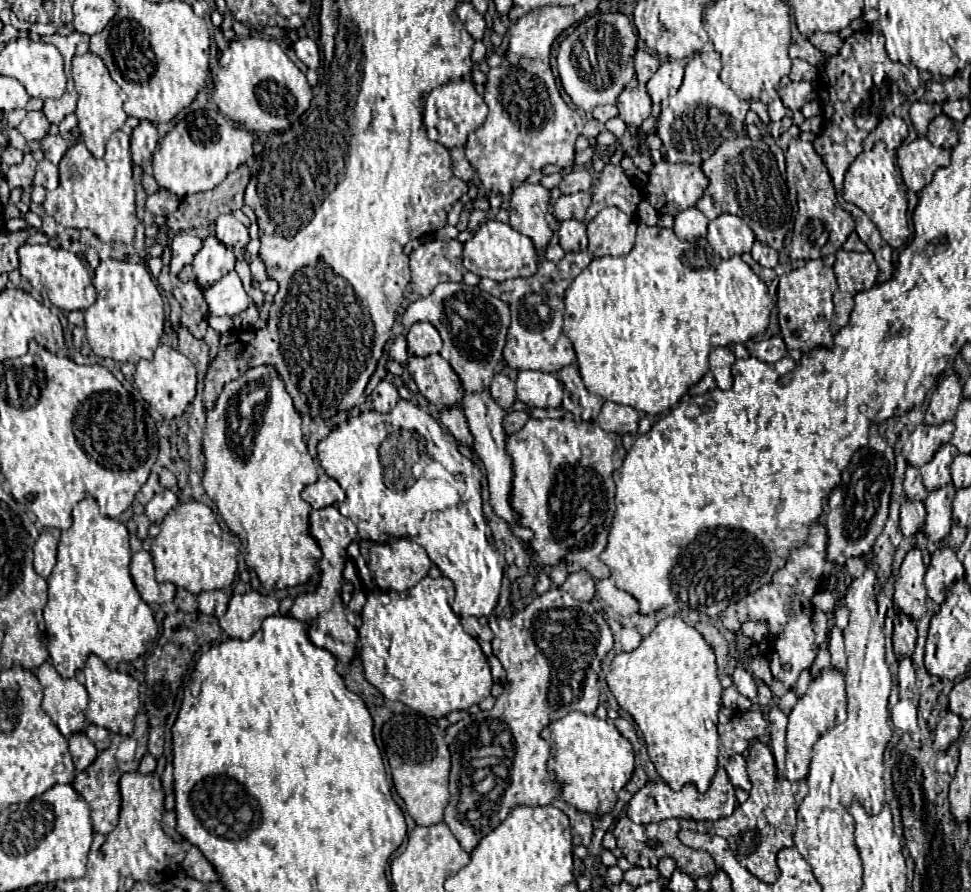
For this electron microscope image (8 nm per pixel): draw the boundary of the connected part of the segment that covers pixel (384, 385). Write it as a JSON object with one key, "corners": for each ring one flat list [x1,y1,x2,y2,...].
{"corners":[[380,381,378,387,372,391,372,407,378,413,388,413,392,411,392,407,398,403,398,391,392,383,388,381]]}

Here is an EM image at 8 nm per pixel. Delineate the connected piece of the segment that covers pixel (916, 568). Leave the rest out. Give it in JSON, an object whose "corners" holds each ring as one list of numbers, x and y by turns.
{"corners":[[914,547,912,551,906,553,904,563,900,565,900,571,898,571,896,583,894,583,894,589,896,589,894,605,898,605,914,621,918,621,928,611,924,573,926,573,926,563,924,563,922,551,918,547]]}

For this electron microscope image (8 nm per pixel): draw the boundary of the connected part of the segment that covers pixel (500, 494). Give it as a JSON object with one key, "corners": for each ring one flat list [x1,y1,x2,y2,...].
{"corners":[[438,283,428,297,422,297,406,307,402,317,404,329,410,329,410,325,418,321,432,323,444,341,442,357,458,373,466,391,462,409,474,435,474,451,482,459,488,473,490,503,496,515,502,517,512,527,514,535,526,545,534,537,534,533,530,529,522,529,520,525,516,525,518,515,510,507,512,463,506,453,506,433,502,427,502,419,508,411,498,407,490,395,490,381,494,377,496,365,502,361,502,349,506,345,506,333,510,327,510,309,504,301,492,297,490,293,478,287,470,287,466,283]]}

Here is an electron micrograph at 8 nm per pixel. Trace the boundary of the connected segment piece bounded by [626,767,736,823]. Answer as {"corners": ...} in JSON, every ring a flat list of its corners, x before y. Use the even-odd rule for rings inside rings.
{"corners":[[718,767,716,777,710,783,710,789,706,793,700,793,694,785,684,785,682,791,672,791,666,783,646,783,628,803,626,815,634,823,654,823,670,817,682,817,682,819,694,819,694,821,716,821,722,817,732,815,736,807,736,795,734,787,728,779,728,773,724,767]]}

